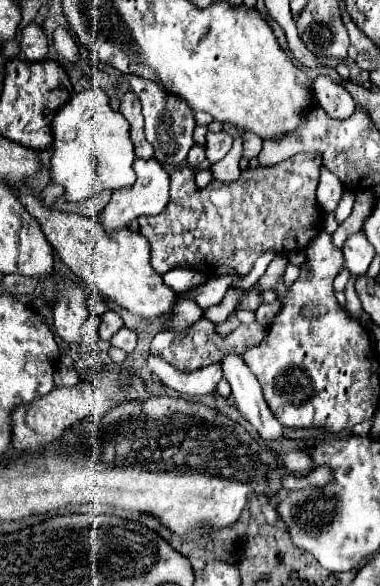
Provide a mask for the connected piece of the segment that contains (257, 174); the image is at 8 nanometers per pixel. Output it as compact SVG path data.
M297 153L271 167L245 169L233 183L213 181L199 189L195 185L195 171L181 167L171 175L171 199L163 213L153 217L139 217L139 231L149 239L151 265L163 275L173 267L193 267L207 273L207 277L219 275L247 275L259 255L273 251L275 255L299 253L317 237L317 229L323 229L323 209L317 203L315 189L319 183L319 153Z

